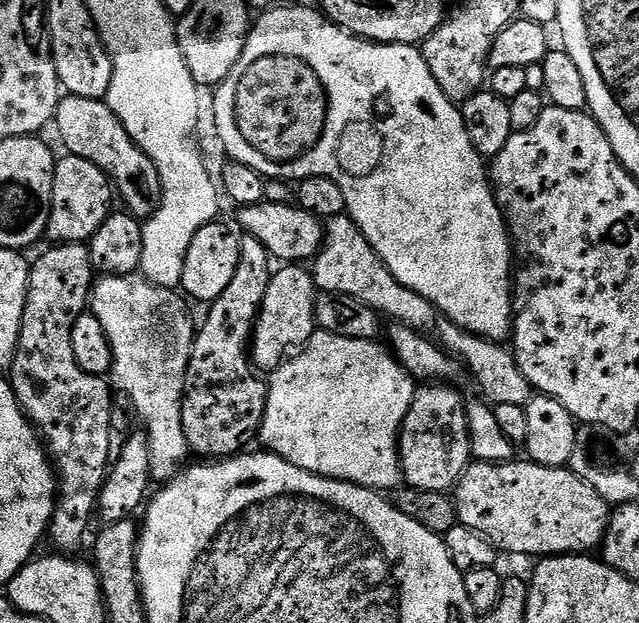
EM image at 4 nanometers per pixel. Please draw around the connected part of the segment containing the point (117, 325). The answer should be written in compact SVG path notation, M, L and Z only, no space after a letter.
M141 274L101 276L94 284L89 298L90 311L100 321L112 353L110 381L113 388L122 391L131 401L148 434L150 471L153 482L165 485L175 480L187 464L191 449L182 428L181 400L184 397L185 371L193 349L196 323L192 321L187 300L173 289L162 288L146 280Z

